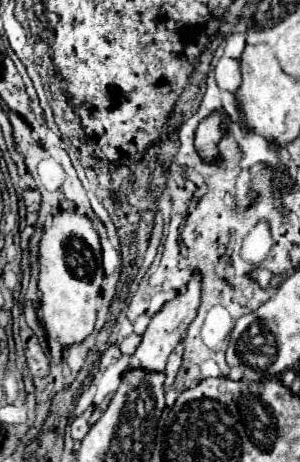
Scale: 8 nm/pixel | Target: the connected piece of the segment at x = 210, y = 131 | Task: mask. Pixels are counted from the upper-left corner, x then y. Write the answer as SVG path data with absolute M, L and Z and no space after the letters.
M212 114L208 116L206 120L202 120L198 124L198 130L196 130L196 148L200 150L202 158L204 160L212 160L214 154L216 154L216 144L222 136L222 116L220 114Z

